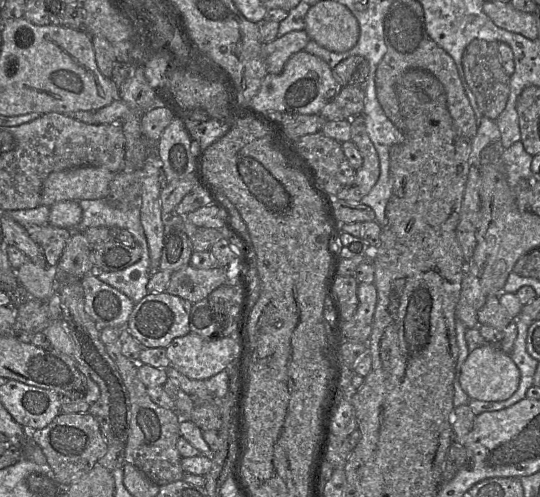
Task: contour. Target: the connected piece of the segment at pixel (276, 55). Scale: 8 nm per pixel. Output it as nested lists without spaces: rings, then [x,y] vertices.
[[[303,29],[291,31],[268,44],[263,44],[262,59],[267,72],[270,74],[281,73],[286,61],[294,53],[304,50],[309,41],[310,38]]]

